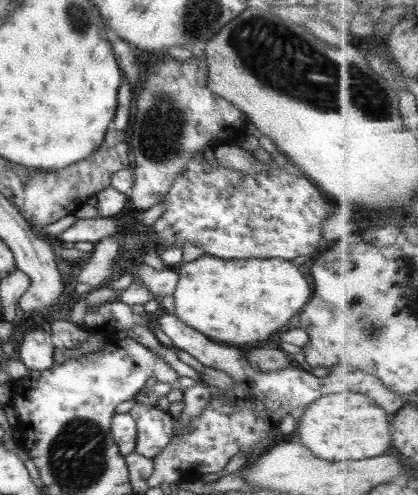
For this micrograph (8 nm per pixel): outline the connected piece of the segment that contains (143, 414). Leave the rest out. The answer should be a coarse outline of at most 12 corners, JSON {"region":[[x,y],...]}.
{"region":[[151,404],[127,412],[134,453],[155,457],[171,439],[173,418]]}

